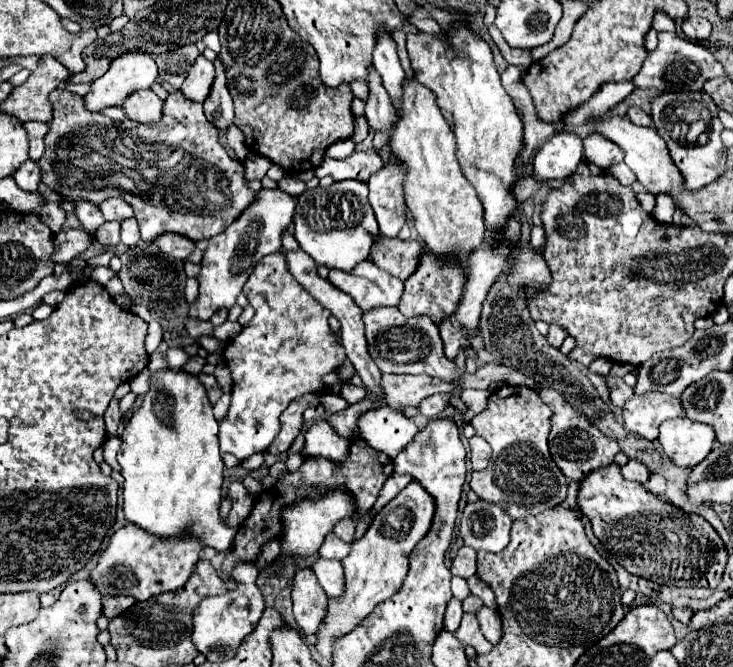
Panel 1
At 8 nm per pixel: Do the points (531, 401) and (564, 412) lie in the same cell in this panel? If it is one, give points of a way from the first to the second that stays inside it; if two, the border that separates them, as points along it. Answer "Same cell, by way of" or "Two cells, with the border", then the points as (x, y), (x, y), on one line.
Two cells, with the border (538, 390), (542, 399), (554, 409), (554, 419), (552, 419), (552, 428), (548, 437), (548, 447), (555, 464), (563, 471), (566, 477)

